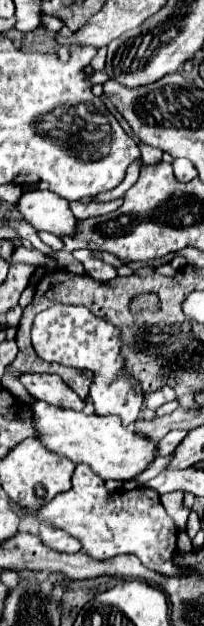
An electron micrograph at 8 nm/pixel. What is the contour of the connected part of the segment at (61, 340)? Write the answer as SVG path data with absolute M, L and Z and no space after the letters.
M53 305L35 317L31 339L35 353L43 361L75 369L87 369L93 373L89 397L95 405L97 415L119 415L123 421L127 421L127 425L137 421L139 409L145 401L145 393L141 391L141 385L137 389L139 381L125 371L119 327L95 317L87 307Z

